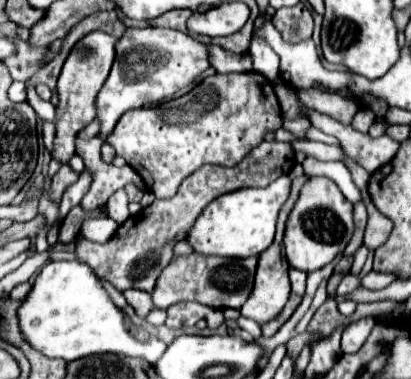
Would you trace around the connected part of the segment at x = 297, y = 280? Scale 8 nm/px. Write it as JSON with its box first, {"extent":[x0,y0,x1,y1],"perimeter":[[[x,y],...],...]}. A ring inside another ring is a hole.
{"extent":[290,269,306,295],"perimeter":[[[290,269],[290,283],[292,283],[292,293],[304,295],[306,289],[306,273],[298,269]]]}

